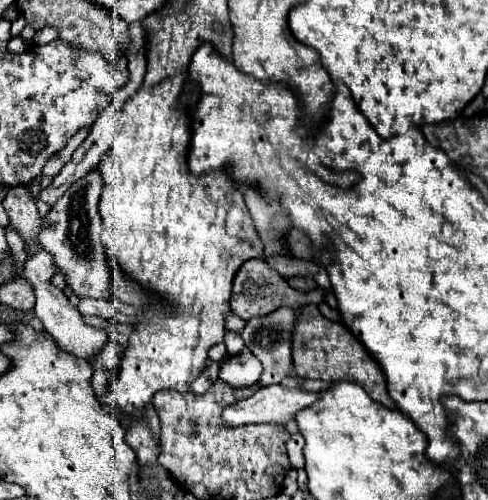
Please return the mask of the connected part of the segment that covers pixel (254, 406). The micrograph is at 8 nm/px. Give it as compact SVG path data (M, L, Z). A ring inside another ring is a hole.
M266 386L260 388L258 392L254 392L250 398L238 400L230 406L224 408L222 418L226 426L246 426L246 424L260 424L260 422L276 422L276 424L284 424L288 420L294 418L294 414L302 408L308 408L312 402L316 400L316 394L312 392L302 392L300 388L282 388L282 386Z

